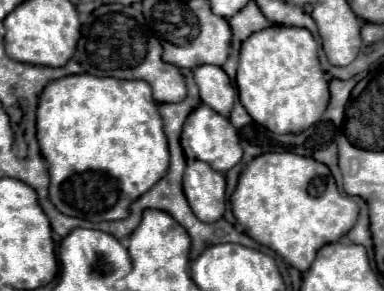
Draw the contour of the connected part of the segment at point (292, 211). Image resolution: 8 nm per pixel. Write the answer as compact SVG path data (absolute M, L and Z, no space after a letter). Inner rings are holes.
M270 152L254 158L242 170L230 204L250 238L274 250L300 272L310 268L318 248L338 242L358 218L358 204L338 192L328 166L292 152Z

